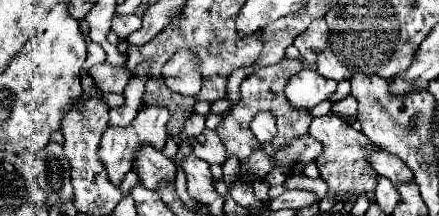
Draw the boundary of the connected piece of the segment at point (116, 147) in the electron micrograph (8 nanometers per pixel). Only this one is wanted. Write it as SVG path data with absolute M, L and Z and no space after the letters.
M143 105L137 113L137 117L131 121L131 125L127 127L107 127L103 137L101 137L101 145L99 145L99 157L109 173L109 179L119 185L123 175L127 171L131 171L131 163L133 163L133 153L139 145L143 143L151 143L155 145L157 149L163 149L165 147L165 141L169 139L169 133L165 129L169 121L169 109L165 107L159 107L159 105Z

